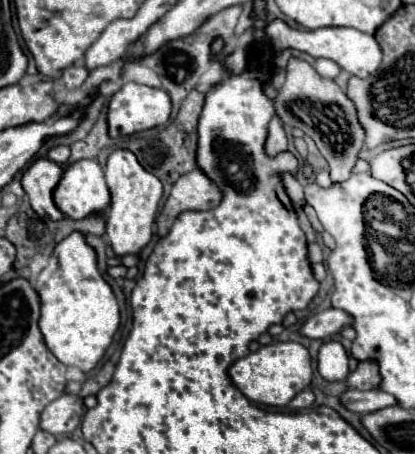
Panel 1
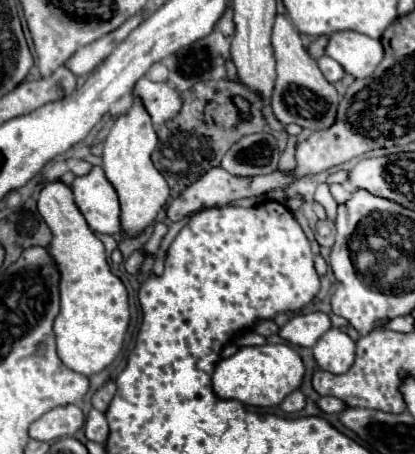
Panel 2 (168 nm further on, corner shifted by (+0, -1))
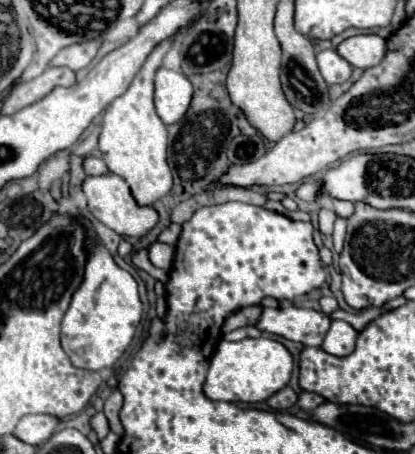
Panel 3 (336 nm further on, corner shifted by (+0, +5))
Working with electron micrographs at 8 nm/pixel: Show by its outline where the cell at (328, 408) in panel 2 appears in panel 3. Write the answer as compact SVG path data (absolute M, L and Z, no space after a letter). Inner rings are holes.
M302 392L300 394L300 398L298 398L298 404L300 404L300 408L304 408L304 410L314 410L314 408L318 408L320 404L324 404L326 400L320 396L320 394L314 394L314 392Z

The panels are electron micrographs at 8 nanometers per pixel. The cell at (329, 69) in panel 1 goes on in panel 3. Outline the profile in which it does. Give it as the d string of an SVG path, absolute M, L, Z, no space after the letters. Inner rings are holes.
M332 48L318 52L318 68L328 84L346 82L352 74L352 66Z

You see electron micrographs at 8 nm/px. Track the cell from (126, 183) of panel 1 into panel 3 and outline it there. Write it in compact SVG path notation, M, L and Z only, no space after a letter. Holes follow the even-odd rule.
M174 38L156 46L156 50L148 56L142 70L132 80L126 94L118 96L104 112L102 118L102 134L98 140L98 148L102 150L102 158L110 172L122 176L138 206L152 206L160 198L164 198L172 188L172 172L166 162L166 126L154 110L154 72L160 68L162 56L170 50Z

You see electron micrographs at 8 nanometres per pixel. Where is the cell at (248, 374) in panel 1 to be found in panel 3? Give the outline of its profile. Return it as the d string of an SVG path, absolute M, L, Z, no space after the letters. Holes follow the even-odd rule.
M246 338L240 342L220 340L210 360L204 392L210 400L226 402L262 402L282 390L292 376L292 354L272 338Z

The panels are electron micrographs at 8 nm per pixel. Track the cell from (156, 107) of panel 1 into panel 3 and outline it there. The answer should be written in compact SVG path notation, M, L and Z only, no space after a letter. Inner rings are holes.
M158 68L154 76L154 104L156 112L164 124L174 124L184 116L192 100L192 84L190 80L176 70Z

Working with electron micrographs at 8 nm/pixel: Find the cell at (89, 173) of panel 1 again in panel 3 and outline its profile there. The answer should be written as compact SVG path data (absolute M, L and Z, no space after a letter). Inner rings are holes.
M104 174L104 176L88 176L82 184L82 190L88 198L88 210L90 214L106 224L108 228L112 228L114 232L122 234L122 236L144 236L148 230L152 230L158 222L158 214L154 208L138 208L136 200L130 194L130 188L126 184L124 178L116 176L116 174Z

